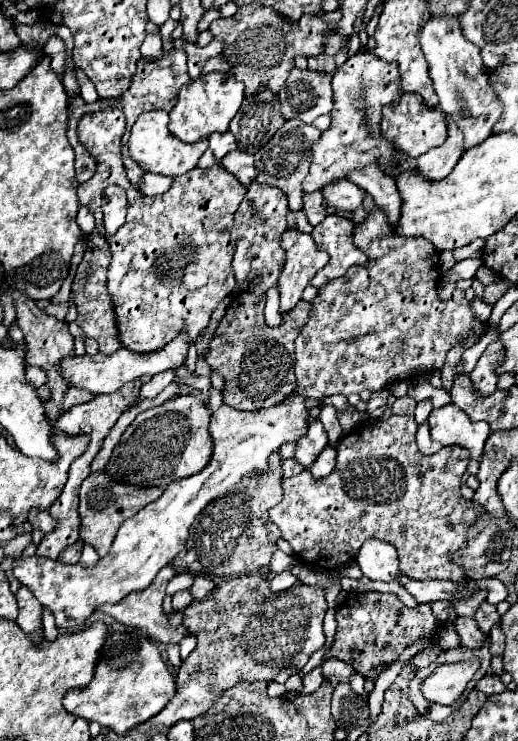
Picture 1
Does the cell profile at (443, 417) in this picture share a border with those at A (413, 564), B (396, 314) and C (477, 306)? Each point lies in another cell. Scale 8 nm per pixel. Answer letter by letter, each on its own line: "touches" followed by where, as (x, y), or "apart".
A: touches (460, 446)
B: apart
C: apart

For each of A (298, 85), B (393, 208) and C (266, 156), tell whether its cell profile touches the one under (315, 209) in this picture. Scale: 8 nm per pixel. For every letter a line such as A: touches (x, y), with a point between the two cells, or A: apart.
A: apart
B: apart
C: touches (302, 201)

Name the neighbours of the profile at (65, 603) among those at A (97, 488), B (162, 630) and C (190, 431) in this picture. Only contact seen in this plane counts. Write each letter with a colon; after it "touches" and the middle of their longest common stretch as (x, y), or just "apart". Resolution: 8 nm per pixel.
A: touches (129, 518)
B: touches (135, 590)
C: touches (206, 463)

